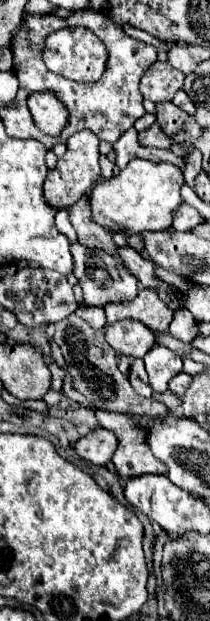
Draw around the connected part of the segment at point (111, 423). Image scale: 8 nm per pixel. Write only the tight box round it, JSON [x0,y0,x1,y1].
[63,376,165,478]

